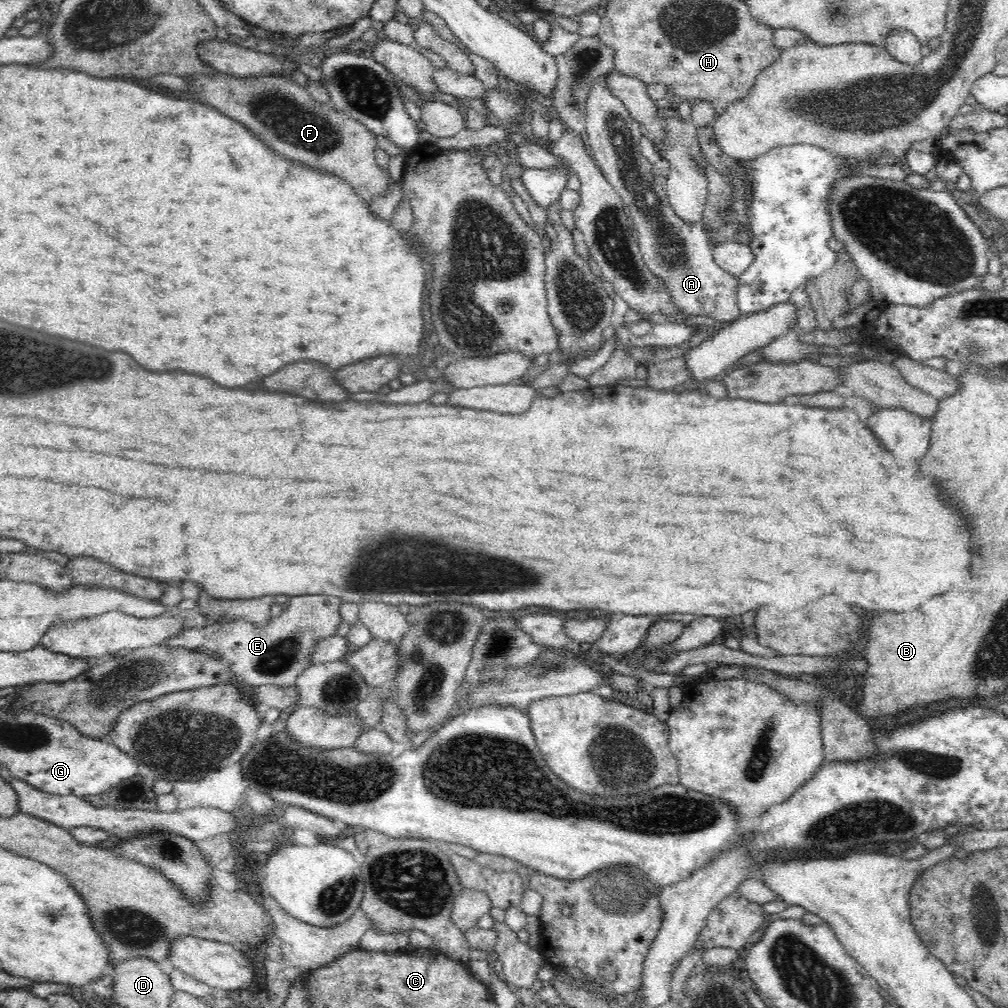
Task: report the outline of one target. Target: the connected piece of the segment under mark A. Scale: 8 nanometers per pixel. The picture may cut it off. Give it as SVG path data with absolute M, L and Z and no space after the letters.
M606 77L597 79L591 87L585 129L593 158L630 209L629 216L634 220L634 233L646 265L668 287L674 305L689 315L735 321L740 316L738 277L723 271L714 261L713 245L703 224L682 220L669 203L664 185L654 182L653 164L640 153L641 126L630 116L624 103L610 93Z

